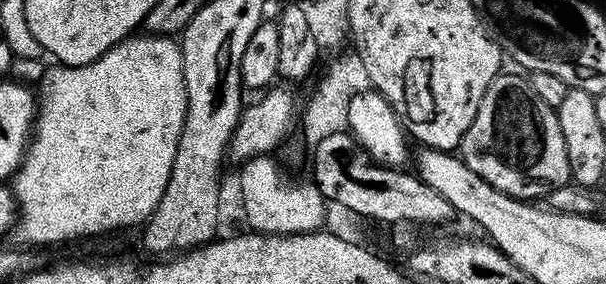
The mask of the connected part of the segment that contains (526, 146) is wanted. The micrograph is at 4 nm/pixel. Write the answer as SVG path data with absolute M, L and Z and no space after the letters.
M500 72L493 83L489 83L481 99L481 107L477 107L477 115L469 131L465 131L457 153L470 169L477 171L477 175L485 179L485 183L497 187L497 191L520 199L543 199L552 189L571 181L569 151L565 147L565 135L561 135L558 112L549 103L545 103L545 99L541 99L537 91L533 91L526 76L515 73Z

